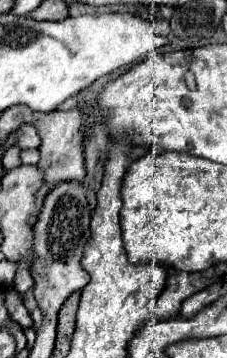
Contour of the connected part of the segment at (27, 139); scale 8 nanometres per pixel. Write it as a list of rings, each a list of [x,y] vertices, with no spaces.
[[[22,123],[18,129],[16,129],[16,147],[20,147],[20,151],[26,151],[26,149],[38,149],[40,147],[40,135],[36,131],[34,125],[28,125],[28,123]]]

